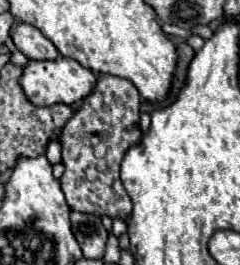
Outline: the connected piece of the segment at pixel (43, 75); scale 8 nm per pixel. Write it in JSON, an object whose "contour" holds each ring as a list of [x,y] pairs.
{"contour":[[[59,57],[55,61],[33,61],[31,59],[23,67],[23,73],[19,77],[19,85],[25,93],[25,97],[37,107],[55,105],[55,103],[73,105],[73,103],[83,101],[91,93],[91,87],[95,87],[95,79],[97,79],[97,75],[93,71],[81,67],[71,57]]]}

